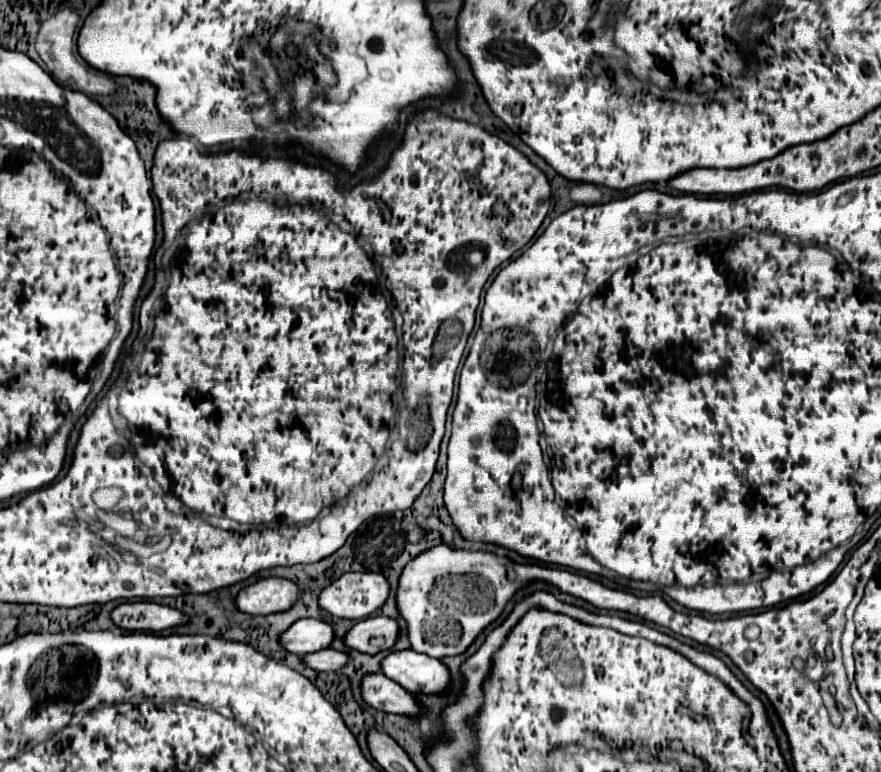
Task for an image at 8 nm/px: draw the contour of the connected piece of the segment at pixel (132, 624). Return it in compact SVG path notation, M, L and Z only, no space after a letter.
M124 602L110 612L118 628L134 632L160 632L186 622L186 616L156 602Z

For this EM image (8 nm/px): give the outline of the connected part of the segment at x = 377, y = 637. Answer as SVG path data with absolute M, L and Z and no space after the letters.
M376 616L356 622L344 636L344 644L350 650L376 654L380 650L392 648L398 634L398 624L392 618Z

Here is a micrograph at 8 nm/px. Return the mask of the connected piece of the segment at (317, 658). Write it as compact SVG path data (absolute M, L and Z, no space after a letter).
M326 648L326 650L312 652L312 654L304 654L302 662L316 672L336 672L348 662L348 656L344 652L336 652L336 650Z

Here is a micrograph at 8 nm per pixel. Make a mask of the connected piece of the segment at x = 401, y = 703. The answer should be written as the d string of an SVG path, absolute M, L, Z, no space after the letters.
M382 672L364 674L360 682L360 692L362 700L376 710L406 714L412 718L420 714L420 706L414 700L414 696L402 686L398 686L398 682L386 678Z

